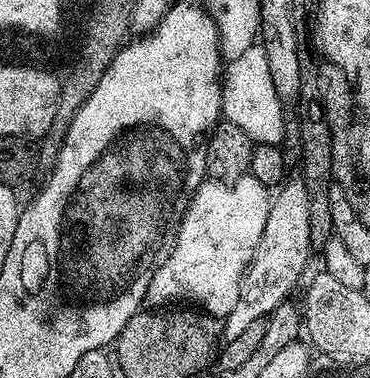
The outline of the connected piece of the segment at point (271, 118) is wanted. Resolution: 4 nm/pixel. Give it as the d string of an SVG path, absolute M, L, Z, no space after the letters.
M255 44L241 56L229 59L222 71L222 118L236 124L254 143L279 145L285 139L288 119L287 107L272 84L272 71L268 68L266 49Z

